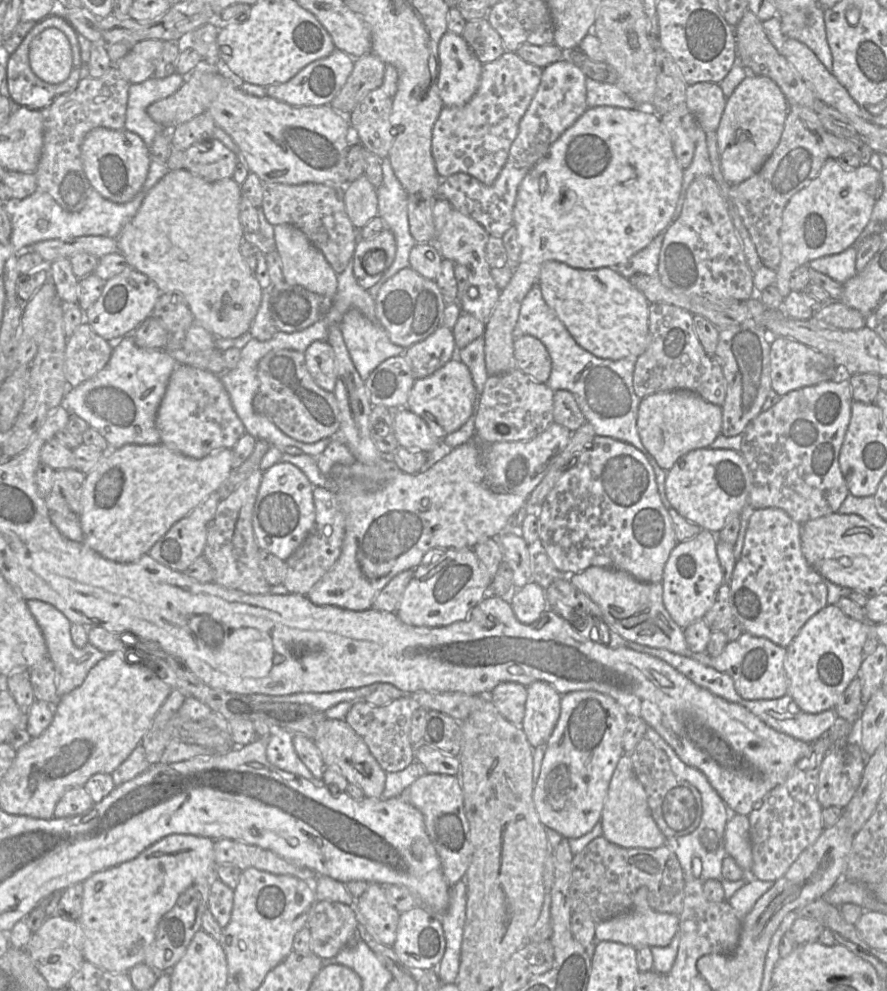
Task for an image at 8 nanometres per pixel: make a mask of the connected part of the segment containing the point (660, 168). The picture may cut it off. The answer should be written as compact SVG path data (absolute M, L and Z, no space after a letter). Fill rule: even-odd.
M612 106L587 108L583 115L569 127L550 147L546 157L540 160L525 176L518 188L513 213L513 225L517 230L518 243L521 246L520 262L513 271L508 285L500 291L500 296L491 316L485 322L484 352L486 371L489 376L503 374L517 368L514 354L513 331L517 324L521 304L530 289L539 284L541 267L545 262L563 262L570 267L580 269L613 268L627 262L633 255L648 246L651 241L670 226L680 197L684 170L679 165L672 146L668 131L652 107L624 109Z

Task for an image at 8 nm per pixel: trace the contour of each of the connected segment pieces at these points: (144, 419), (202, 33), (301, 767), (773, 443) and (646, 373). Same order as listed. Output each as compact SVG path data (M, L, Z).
M132 334L126 335L113 348L106 366L77 387L69 387L61 405L97 430L110 449L119 449L127 444L156 445L161 442L156 427L157 411L169 378L178 364L167 350L140 348Z
M207 23L192 32L185 33L178 46L182 52L185 48L194 48L202 57L202 61L210 67L217 67L221 61L217 45L218 28Z
M273 729L267 737L266 755L268 761L277 768L315 780L311 771L297 755L293 745L293 734L284 729Z
M837 378L790 391L770 409L758 414L742 432L740 453L748 465L751 477L748 504L755 509L783 509L800 524L839 513L840 506L850 493L841 472L839 455L850 423L853 401L850 380Z
M667 303L649 305L649 345L645 352L637 357L633 387L641 399L648 395L673 390L689 390L698 393L708 402L722 406L727 394L727 381L716 355L708 355L699 341L693 314L685 309Z

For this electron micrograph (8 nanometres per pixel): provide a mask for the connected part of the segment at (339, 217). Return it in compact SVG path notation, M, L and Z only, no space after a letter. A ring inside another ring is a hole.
M263 183L262 209L272 225L291 224L299 228L325 256L336 274L342 273L353 258L359 237L344 202L345 186L318 183L288 185Z

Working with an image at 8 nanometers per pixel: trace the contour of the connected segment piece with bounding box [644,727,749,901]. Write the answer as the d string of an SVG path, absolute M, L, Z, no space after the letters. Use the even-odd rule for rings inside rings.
M648 727L644 738L650 740L657 748L663 750L669 758L672 772L675 776L693 785L700 793L702 799L702 817L699 826L690 834L679 837L671 837L666 840L666 846L673 851L682 868L684 882L696 881L706 882L709 879L719 880L723 886L725 900L728 901L733 894L748 883L749 878L744 877L738 881L729 881L723 878L721 870L724 858L727 856L724 845L724 832L727 821L730 818L730 810L711 786L706 776L698 769L682 762L674 749L651 727ZM699 858L702 862L701 876L696 878L692 872L692 861Z

